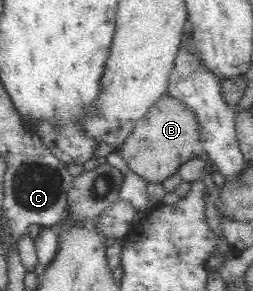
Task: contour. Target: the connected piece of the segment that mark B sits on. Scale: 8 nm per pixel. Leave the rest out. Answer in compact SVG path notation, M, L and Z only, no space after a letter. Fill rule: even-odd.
M164 94L143 119L135 124L134 130L120 145L120 153L128 167L147 183L162 182L174 175L179 167L199 154L199 124L196 115L180 100Z

